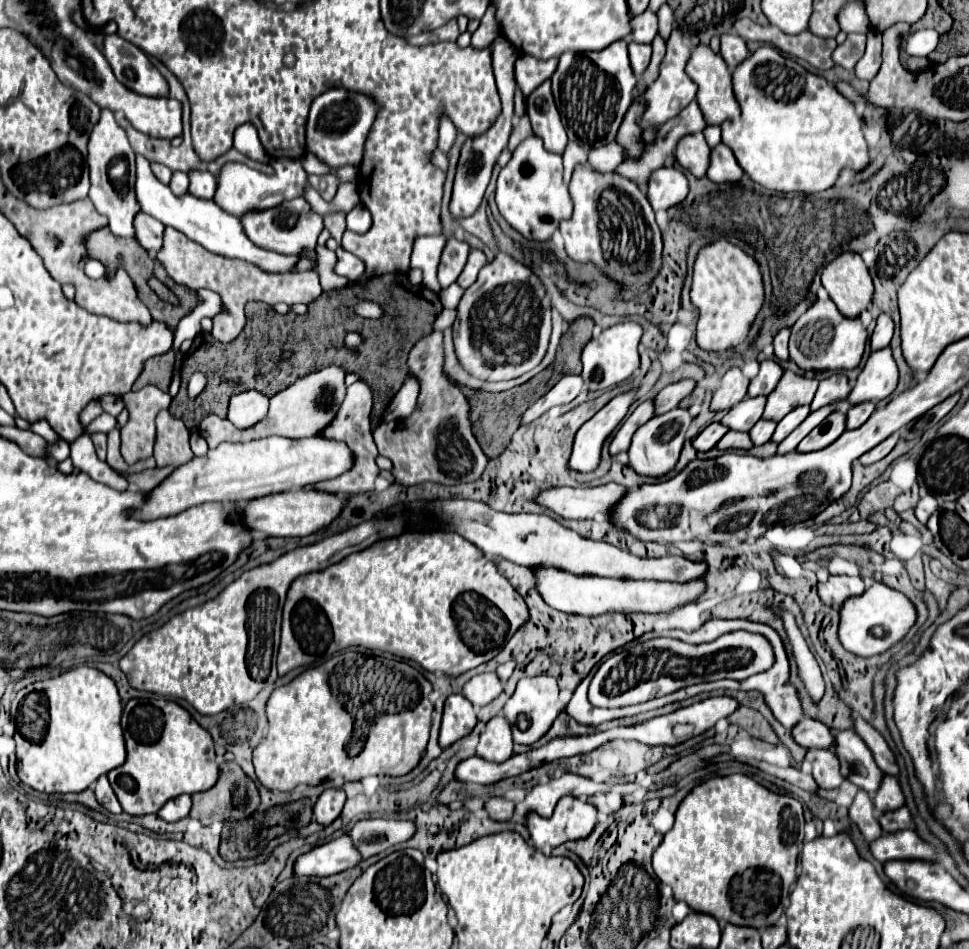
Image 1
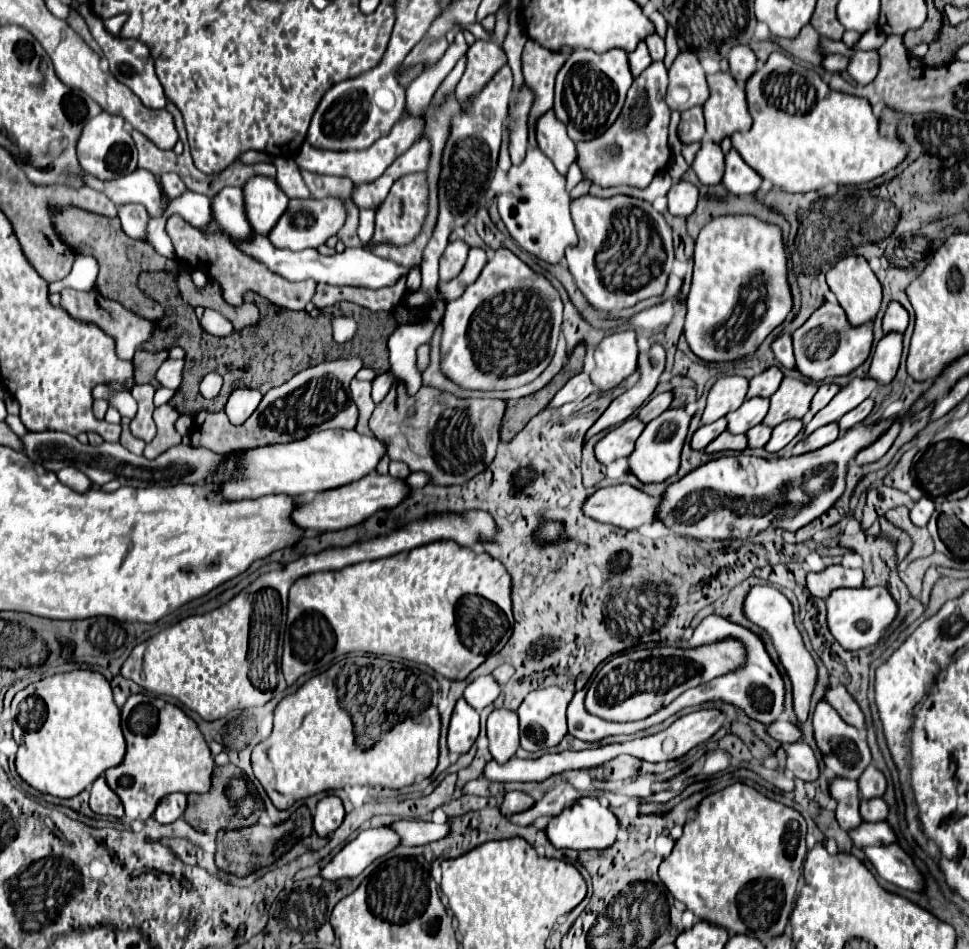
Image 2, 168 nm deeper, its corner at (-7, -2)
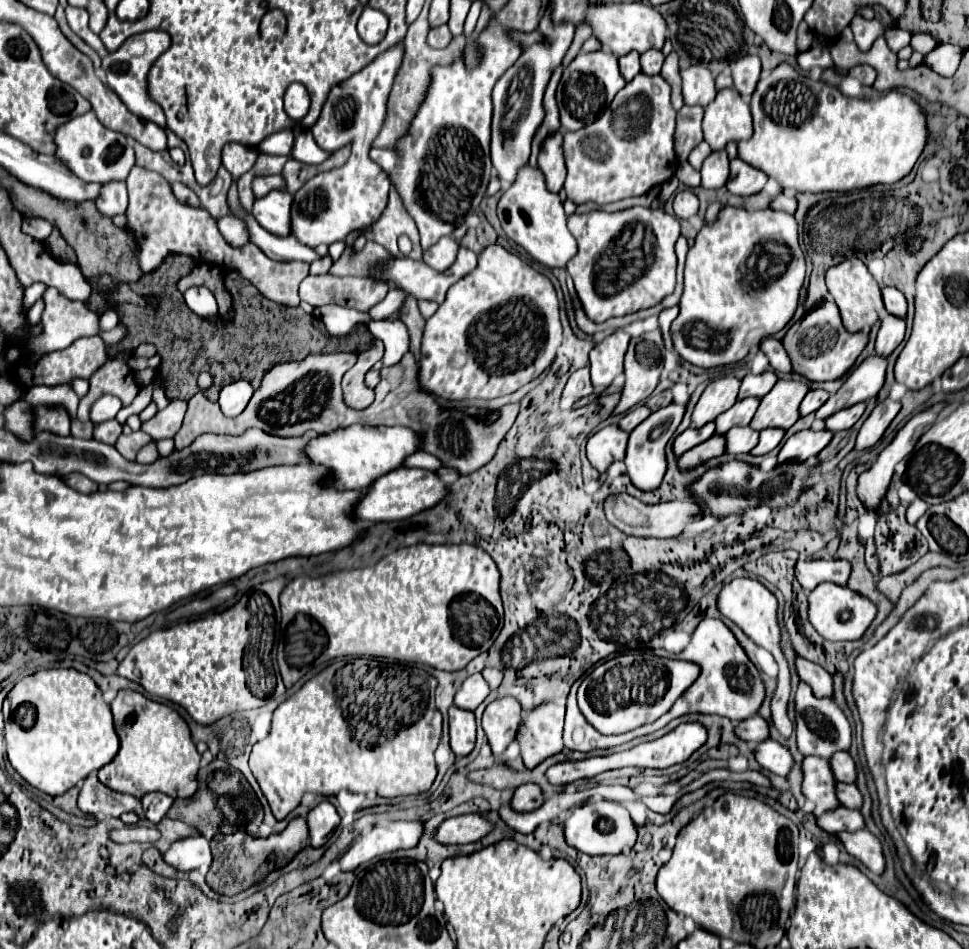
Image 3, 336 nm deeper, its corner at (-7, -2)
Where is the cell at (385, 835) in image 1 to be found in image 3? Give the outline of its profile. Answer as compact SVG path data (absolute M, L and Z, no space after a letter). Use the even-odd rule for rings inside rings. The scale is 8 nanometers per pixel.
M463 814L455 818L447 818L437 832L437 840L441 844L469 844L477 842L491 832L491 822L487 822L481 814Z

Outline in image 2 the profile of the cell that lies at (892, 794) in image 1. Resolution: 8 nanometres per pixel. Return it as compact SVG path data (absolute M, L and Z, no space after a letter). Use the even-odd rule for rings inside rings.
M869 766L863 772L863 778L859 780L859 792L863 800L871 800L871 798L883 798L887 790L887 778L881 770Z

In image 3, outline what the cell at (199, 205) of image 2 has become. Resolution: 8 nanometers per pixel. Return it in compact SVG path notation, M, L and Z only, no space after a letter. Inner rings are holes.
M229 216L229 218L219 218L219 230L221 234L227 238L227 242L231 246L245 246L249 242L249 232L247 232L247 226L235 216Z

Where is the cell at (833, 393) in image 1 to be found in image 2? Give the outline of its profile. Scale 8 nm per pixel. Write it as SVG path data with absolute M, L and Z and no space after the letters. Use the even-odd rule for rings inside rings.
M821 384L819 390L817 390L817 394L813 396L813 402L811 402L811 408L809 408L809 414L805 416L805 420L809 420L809 418L815 416L821 408L825 408L839 390L841 390L839 384Z

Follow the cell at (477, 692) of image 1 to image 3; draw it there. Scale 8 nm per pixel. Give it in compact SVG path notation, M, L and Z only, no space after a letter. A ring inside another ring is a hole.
M471 674L455 694L455 706L461 710L475 710L489 694L489 686L481 674Z

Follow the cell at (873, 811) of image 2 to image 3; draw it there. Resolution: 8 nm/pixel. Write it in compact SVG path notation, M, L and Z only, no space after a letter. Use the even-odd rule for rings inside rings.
M837 782L837 784L835 784L835 794L837 794L837 798L839 798L839 802L841 802L843 806L859 810L859 806L861 806L861 794L859 794L859 790L855 788L855 784Z

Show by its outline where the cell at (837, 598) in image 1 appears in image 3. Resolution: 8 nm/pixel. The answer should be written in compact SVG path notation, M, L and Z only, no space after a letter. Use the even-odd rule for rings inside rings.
M797 560L795 576L805 590L813 590L819 582L847 584L851 564L847 560Z

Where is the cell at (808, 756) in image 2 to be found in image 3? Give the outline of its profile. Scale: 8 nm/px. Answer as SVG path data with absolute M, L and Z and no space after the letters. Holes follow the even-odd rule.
M765 740L755 746L755 760L759 762L761 768L765 768L777 776L789 774L791 764L793 764L793 758L791 758L787 746L773 742L773 740Z

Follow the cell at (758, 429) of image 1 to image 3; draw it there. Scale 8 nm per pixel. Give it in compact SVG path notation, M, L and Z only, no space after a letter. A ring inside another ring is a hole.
M745 426L745 428L731 428L723 436L725 436L725 454L751 452L753 446L759 440L759 432L751 430L749 426Z

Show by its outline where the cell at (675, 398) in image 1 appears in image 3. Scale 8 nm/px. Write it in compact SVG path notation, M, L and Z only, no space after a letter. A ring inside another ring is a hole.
M637 406L637 408L633 408L633 410L629 410L619 422L617 422L617 426L621 428L621 430L627 430L627 432L631 432L635 426L639 426L647 416L651 414L651 410L647 408L647 406Z

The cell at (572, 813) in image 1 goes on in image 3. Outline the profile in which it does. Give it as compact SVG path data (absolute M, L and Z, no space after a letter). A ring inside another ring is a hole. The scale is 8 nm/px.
M585 802L585 806L577 808L571 818L565 820L565 838L567 844L585 852L589 856L597 854L621 854L623 848L631 848L637 840L637 826L631 820L627 808L617 802Z

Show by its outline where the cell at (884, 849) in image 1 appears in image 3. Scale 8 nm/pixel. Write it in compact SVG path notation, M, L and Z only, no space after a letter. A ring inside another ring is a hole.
M837 806L833 810L827 810L825 814L817 816L817 826L829 834L835 834L835 832L855 832L855 830L861 830L865 828L865 822L863 822L863 816L857 812L857 810L851 810L851 808L845 808L845 806Z

